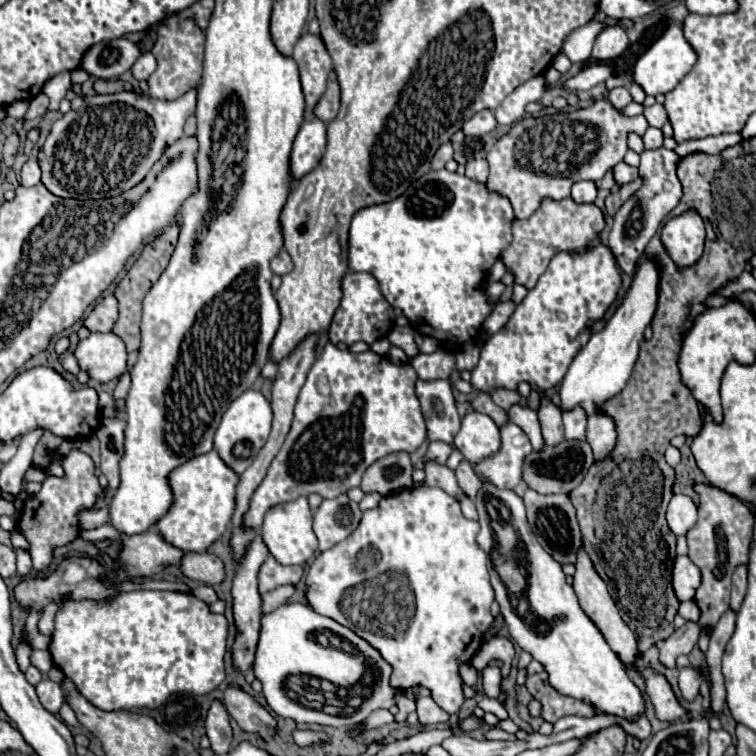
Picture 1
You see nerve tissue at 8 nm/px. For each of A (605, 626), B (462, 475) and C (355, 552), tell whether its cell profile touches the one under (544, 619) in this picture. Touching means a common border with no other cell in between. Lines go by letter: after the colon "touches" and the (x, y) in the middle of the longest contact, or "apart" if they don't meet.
A: touches (597, 626)
B: touches (479, 491)
C: touches (478, 542)

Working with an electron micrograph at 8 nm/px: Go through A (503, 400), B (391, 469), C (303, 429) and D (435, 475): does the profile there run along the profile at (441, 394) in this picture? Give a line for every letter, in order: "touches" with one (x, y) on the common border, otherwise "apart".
A: apart
B: apart
C: touches (420, 409)
D: apart

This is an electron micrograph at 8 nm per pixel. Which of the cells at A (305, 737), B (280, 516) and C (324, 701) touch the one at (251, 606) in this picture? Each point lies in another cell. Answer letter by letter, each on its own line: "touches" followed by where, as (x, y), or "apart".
A: apart
B: touches (264, 543)
C: touches (257, 639)

